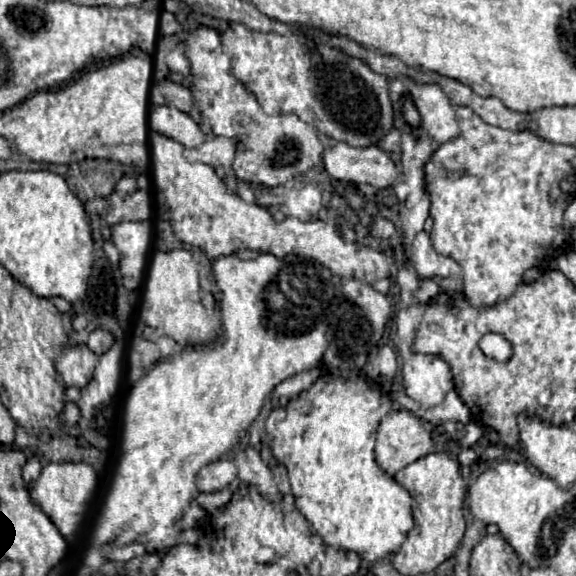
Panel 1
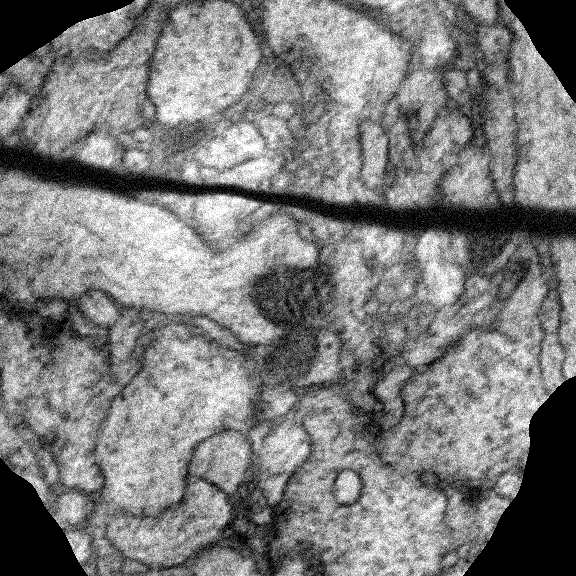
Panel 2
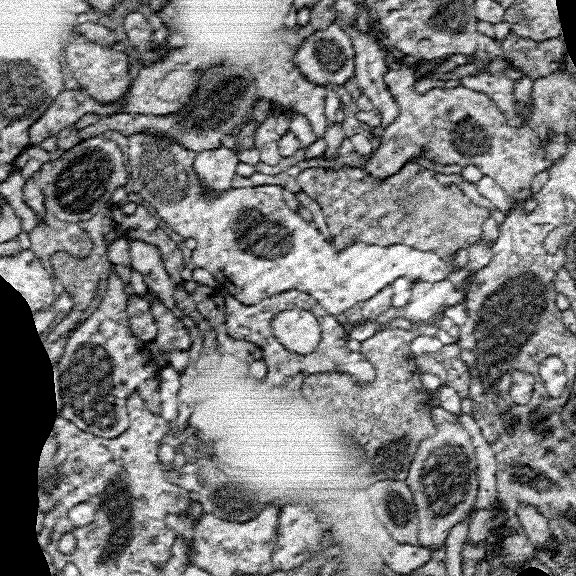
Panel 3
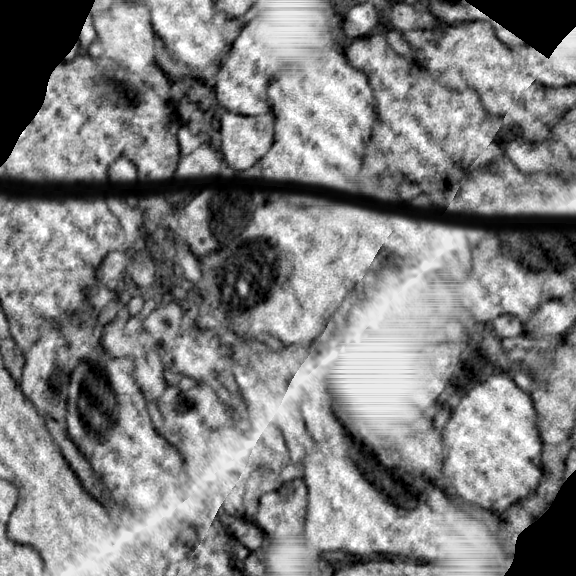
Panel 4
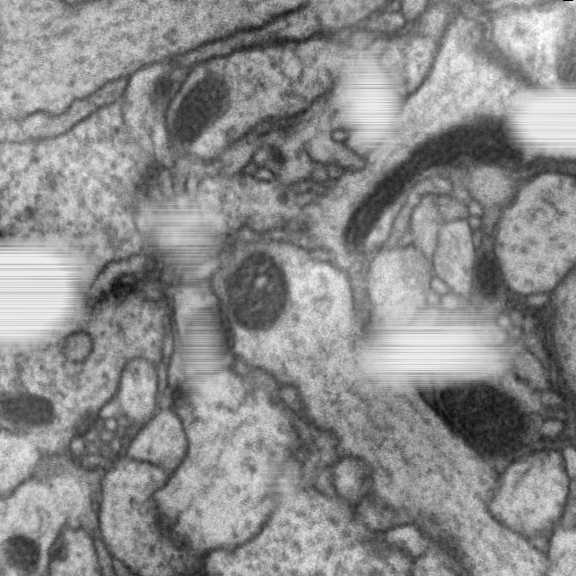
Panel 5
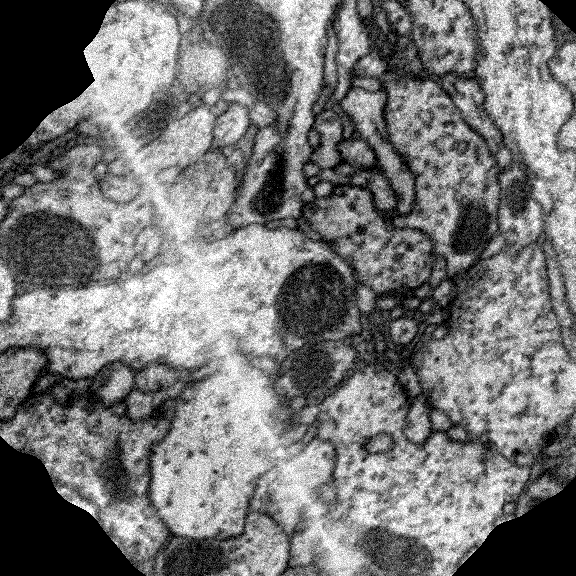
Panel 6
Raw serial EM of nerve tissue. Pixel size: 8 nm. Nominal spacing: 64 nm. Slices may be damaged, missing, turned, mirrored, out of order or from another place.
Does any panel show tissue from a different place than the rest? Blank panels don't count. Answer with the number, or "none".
3

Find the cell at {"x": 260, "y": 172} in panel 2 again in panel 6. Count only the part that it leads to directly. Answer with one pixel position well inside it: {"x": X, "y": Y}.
{"x": 231, "y": 125}

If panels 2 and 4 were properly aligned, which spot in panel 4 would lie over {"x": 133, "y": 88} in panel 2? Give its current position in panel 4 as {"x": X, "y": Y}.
{"x": 543, "y": 391}

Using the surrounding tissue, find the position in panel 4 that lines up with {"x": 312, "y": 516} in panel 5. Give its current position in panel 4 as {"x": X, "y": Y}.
{"x": 413, "y": 156}

